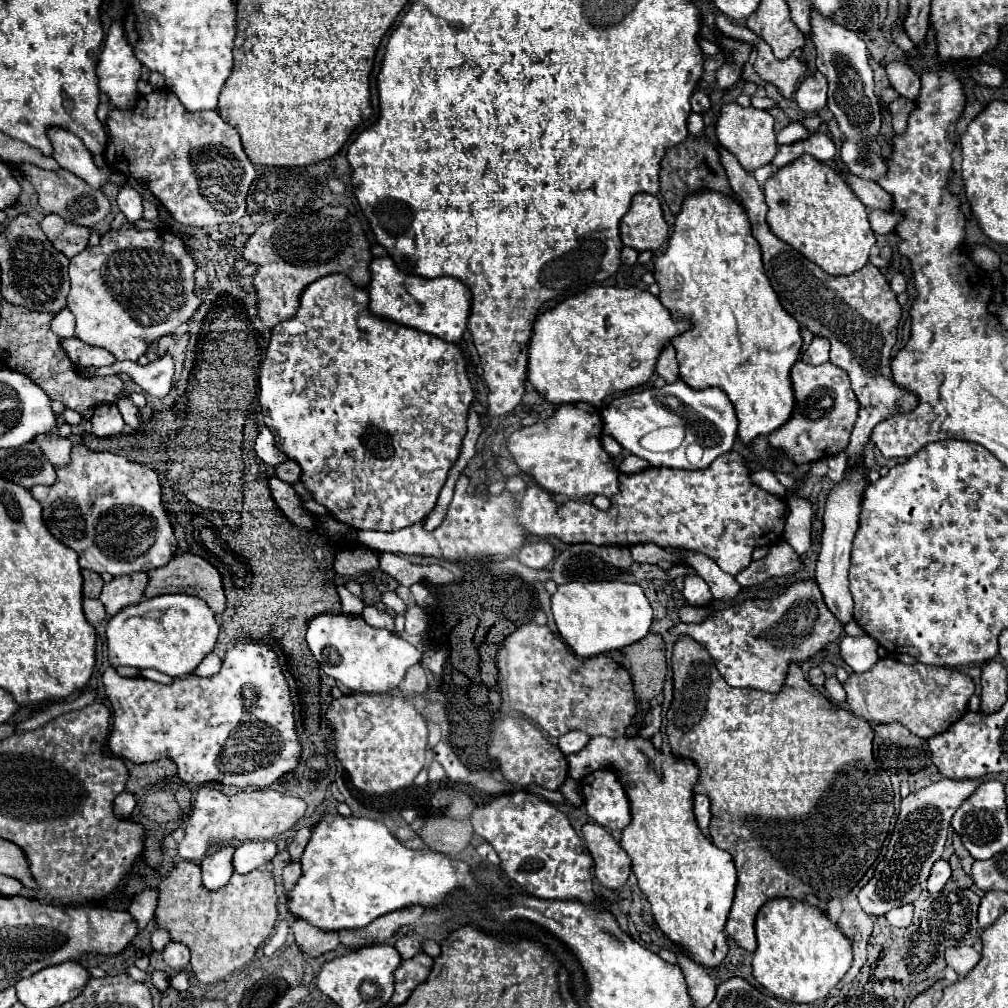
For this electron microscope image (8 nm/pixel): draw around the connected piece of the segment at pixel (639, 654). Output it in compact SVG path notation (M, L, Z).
M648 633L638 643L624 647L622 665L632 675L638 703L648 705L652 697L662 693L668 665L666 665L666 651L660 651L660 635Z

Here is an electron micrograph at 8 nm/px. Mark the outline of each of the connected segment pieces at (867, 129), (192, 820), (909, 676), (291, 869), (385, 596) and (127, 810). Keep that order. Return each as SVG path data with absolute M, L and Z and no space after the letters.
M810 11L810 41L816 47L816 69L828 79L828 109L834 113L842 133L846 135L846 143L842 145L842 161L848 167L850 173L876 181L886 173L886 161L880 153L878 143L878 131L880 131L880 103L874 93L874 81L872 81L872 67L868 63L868 49L866 43L852 31L848 31L844 25L836 23L832 17L818 15L818 11Z
M200 787L196 793L194 809L186 821L186 835L178 845L178 853L182 859L200 861L206 851L214 845L222 845L226 841L256 841L256 839L272 839L276 835L292 829L306 813L306 803L298 797L276 793L276 797L266 801L264 791L240 791L236 795L224 795L218 789Z
M892 657L878 659L878 663L866 673L852 673L844 683L846 689L846 703L850 705L852 713L864 717L866 721L874 723L892 723L900 721L918 737L934 737L946 731L952 723L956 723L964 713L968 699L974 695L974 681L956 671L946 667L932 667L932 665L904 665Z
M290 863L286 869L284 869L284 893L288 895L290 889L294 887L294 883L298 881L300 877L300 863Z
M386 591L386 593L382 593L382 603L384 603L388 609L392 609L394 613L404 615L404 611L406 611L406 603L404 603L394 591Z
M122 791L122 793L118 795L116 803L114 803L114 807L116 807L116 815L120 815L120 817L128 817L128 815L132 813L134 805L136 805L134 795L128 793L128 791Z

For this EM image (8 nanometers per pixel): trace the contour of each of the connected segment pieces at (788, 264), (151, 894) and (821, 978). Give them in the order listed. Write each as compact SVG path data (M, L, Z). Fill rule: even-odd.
M718 145L718 153L734 195L742 201L742 205L750 215L752 233L762 247L764 269L780 299L780 305L786 309L786 313L790 313L802 327L812 331L816 337L830 339L832 345L830 363L844 369L852 381L852 389L860 403L860 413L852 429L850 445L844 451L850 467L858 459L862 459L872 429L880 421L886 421L896 413L912 411L918 405L918 397L912 391L906 391L896 385L890 369L890 361L892 361L890 351L896 343L896 327L902 309L886 277L872 263L866 263L862 269L850 275L830 275L822 271L816 263L802 257L788 243L780 241L766 223L768 207L764 203L764 193L756 183L754 175L746 171L728 149Z
M146 889L138 895L138 899L132 901L128 913L132 913L140 925L140 929L146 927L146 923L154 917L154 909L158 905L158 893L154 889Z
M772 899L756 917L758 949L752 959L754 979L772 995L790 1003L824 1001L852 965L848 937L830 919L806 901Z

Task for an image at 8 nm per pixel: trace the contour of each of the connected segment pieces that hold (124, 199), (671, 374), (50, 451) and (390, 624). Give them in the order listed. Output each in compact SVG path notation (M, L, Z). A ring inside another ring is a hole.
M126 183L116 197L116 203L120 207L120 211L130 219L130 221L138 221L142 215L142 195L132 189L130 183Z
M666 345L666 349L660 353L656 373L666 381L678 379L678 361L676 361L676 351L672 345Z
M44 433L44 435L36 435L32 441L40 445L44 457L46 457L50 463L54 463L54 465L58 465L58 463L68 463L68 459L70 459L70 449L72 449L70 439L60 437L60 435L56 435L56 433Z
M364 607L362 617L364 617L366 623L370 623L372 627L386 627L388 631L394 631L394 619L392 619L386 611L382 611L382 609L378 609L378 607Z

